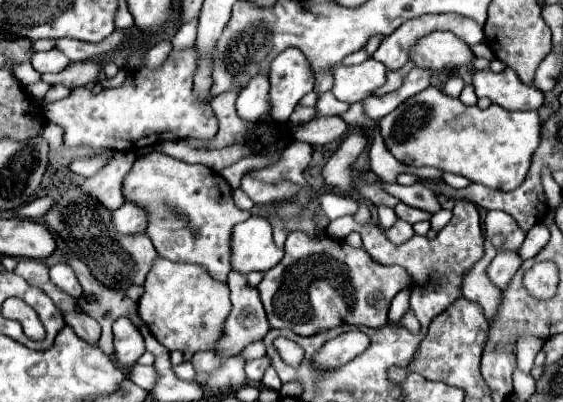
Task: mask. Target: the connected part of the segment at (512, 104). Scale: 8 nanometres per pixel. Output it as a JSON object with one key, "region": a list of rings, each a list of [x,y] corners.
{"region":[[[511,68],[499,74],[491,70],[475,72],[473,88],[479,98],[489,98],[505,110],[537,110],[543,104],[543,92],[523,84]]]}

